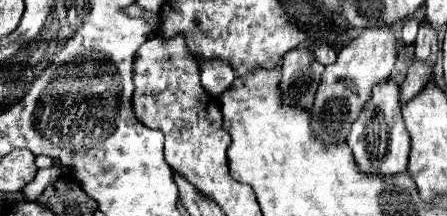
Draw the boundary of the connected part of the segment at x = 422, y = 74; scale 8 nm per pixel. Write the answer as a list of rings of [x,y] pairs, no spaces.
[[[415,61],[405,77],[405,81],[401,83],[399,87],[399,103],[405,105],[407,101],[411,101],[415,95],[419,95],[419,91],[423,91],[423,87],[427,85],[427,79],[429,79],[431,71],[423,65],[419,67],[419,63]]]

